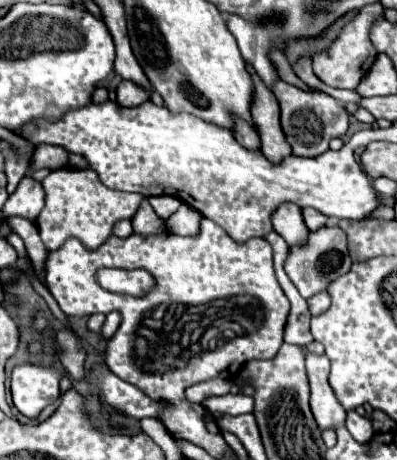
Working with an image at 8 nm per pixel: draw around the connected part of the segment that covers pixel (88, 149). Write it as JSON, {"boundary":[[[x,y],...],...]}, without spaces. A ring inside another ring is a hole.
{"boundary":[[[106,101],[102,105],[90,103],[88,107],[68,111],[58,123],[34,121],[28,123],[22,133],[30,143],[50,143],[62,145],[68,153],[84,155],[100,175],[100,181],[108,189],[116,191],[134,191],[144,197],[154,195],[172,195],[192,209],[200,211],[216,225],[220,225],[236,243],[246,243],[252,237],[266,237],[272,227],[272,213],[282,203],[298,203],[298,207],[314,207],[320,213],[336,219],[366,219],[378,203],[372,181],[362,171],[352,155],[352,147],[344,145],[340,151],[326,151],[324,155],[306,159],[306,157],[286,157],[280,165],[270,163],[262,153],[244,149],[230,129],[206,123],[190,113],[172,115],[166,107],[156,107],[152,101],[146,101],[138,107],[120,107],[118,103]]]}

